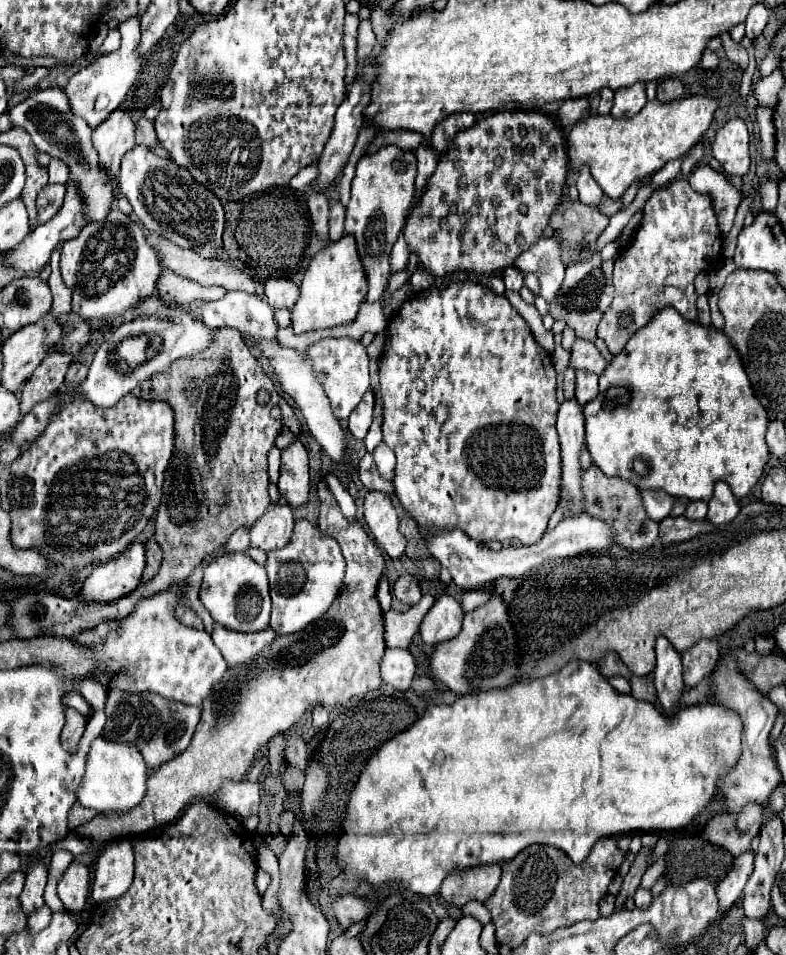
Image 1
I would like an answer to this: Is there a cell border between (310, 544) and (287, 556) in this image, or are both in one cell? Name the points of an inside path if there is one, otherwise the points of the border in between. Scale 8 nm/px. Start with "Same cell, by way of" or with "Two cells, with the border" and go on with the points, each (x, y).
Same cell, by way of (301, 537)

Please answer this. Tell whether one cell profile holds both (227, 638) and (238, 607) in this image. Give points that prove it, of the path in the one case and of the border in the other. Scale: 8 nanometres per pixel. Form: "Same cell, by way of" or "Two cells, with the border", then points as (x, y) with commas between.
Two cells, with the border (215, 622), (219, 622), (225, 628), (241, 631), (242, 633), (263, 631), (269, 626)

